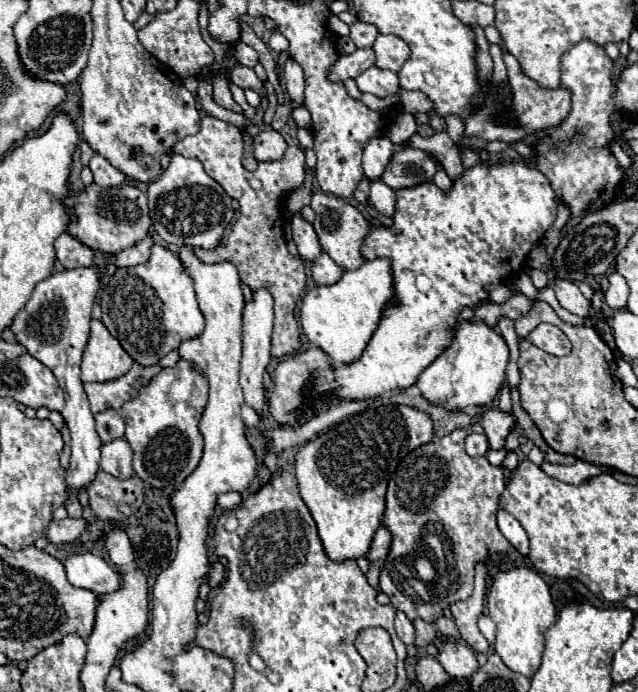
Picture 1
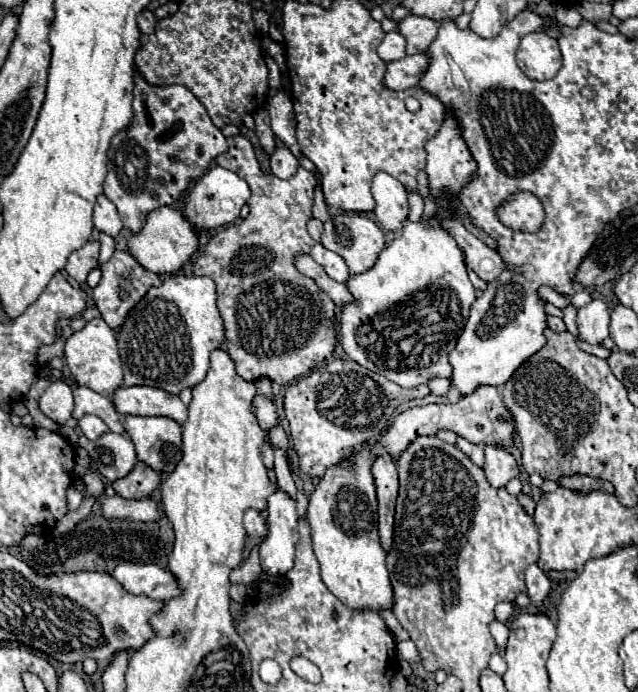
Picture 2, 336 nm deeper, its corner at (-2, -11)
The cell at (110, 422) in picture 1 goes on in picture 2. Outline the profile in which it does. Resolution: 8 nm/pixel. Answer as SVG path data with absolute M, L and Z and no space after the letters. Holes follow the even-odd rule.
M71 385L73 387L73 395L75 395L75 409L73 409L73 415L71 419L67 421L69 427L73 427L81 415L99 415L107 427L113 431L113 433L125 433L123 429L123 423L113 407L113 401L109 397L103 397L87 387L81 387L81 385Z

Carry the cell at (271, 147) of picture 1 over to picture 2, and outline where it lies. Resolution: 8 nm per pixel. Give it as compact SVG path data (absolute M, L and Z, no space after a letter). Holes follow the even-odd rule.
M279 147L271 155L271 171L279 179L291 179L295 175L297 167L299 167L299 161L297 161L297 157L293 157L293 153L287 147Z

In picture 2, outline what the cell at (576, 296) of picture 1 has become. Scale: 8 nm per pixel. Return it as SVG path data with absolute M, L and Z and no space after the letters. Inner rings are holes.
M593 299L589 305L577 309L579 337L591 345L599 345L609 337L609 309L601 299Z

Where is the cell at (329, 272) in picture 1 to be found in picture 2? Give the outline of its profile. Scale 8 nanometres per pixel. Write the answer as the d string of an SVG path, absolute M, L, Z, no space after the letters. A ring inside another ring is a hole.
M315 243L315 245L313 245L311 257L325 269L325 273L327 273L331 279L341 281L341 283L345 283L345 281L349 279L349 269L347 269L345 261L343 261L337 253L325 249L321 243Z

